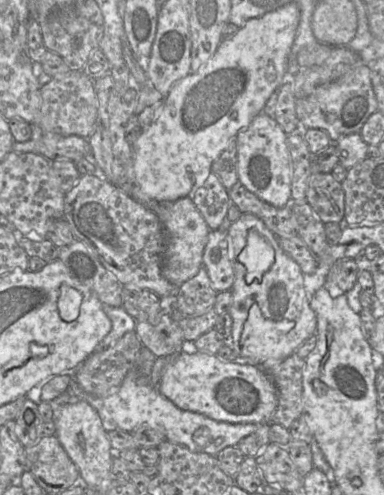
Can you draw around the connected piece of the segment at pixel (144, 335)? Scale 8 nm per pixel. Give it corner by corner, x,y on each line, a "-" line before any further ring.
166,314
161,315
157,324
136,322
134,332
142,345
156,357
182,352
183,332
177,322

